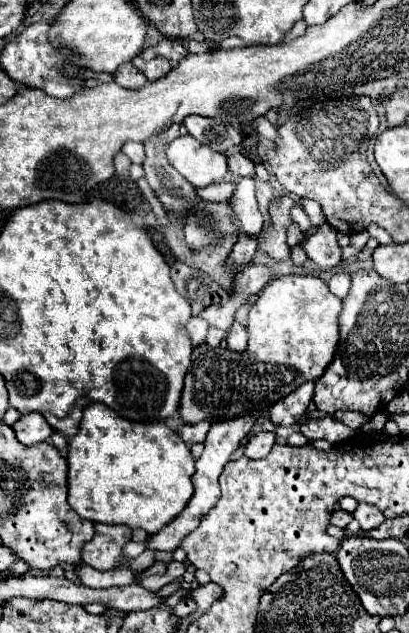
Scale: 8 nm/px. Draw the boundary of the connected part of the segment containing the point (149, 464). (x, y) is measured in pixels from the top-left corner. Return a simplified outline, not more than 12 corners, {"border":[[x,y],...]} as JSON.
{"border":[[83,409],[69,505],[157,533],[195,471],[161,421]]}

